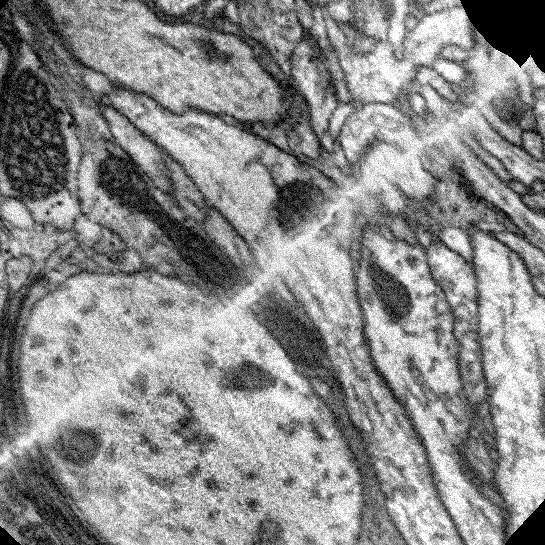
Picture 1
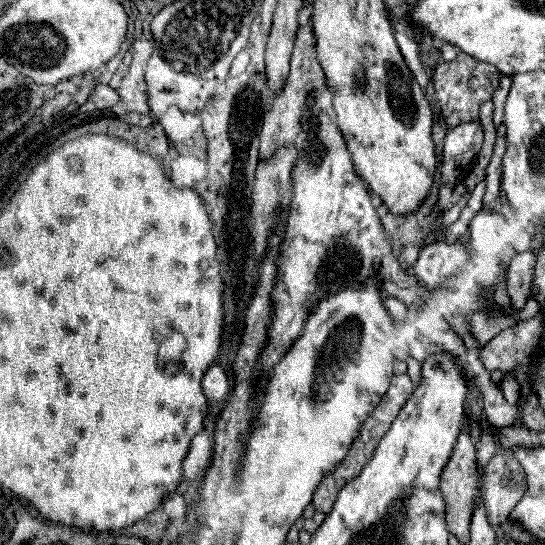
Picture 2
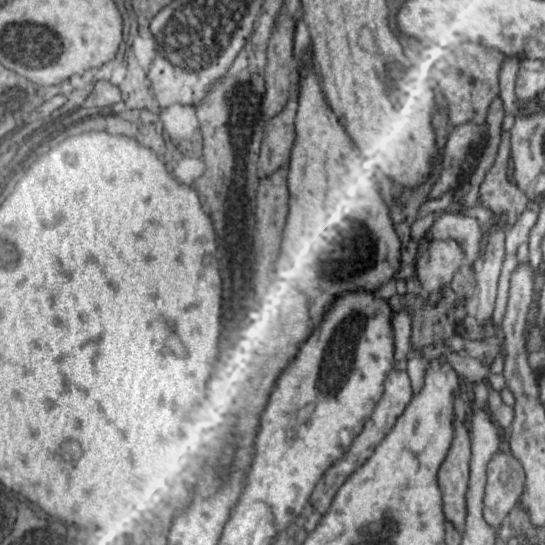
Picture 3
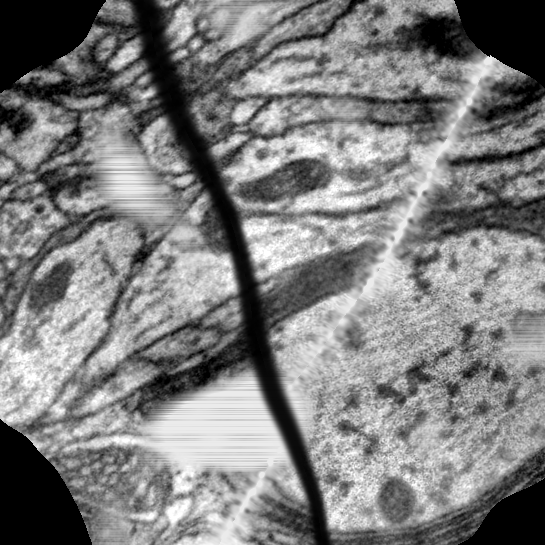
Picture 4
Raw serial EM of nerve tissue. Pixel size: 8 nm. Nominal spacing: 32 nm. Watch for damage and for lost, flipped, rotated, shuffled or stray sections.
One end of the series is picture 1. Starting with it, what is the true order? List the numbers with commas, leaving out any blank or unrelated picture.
1, 4, 3, 2

